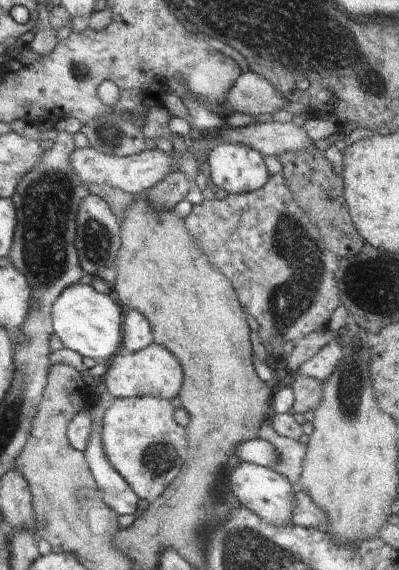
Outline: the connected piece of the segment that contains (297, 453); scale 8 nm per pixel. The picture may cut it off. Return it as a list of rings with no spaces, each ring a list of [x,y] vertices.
[[[269,418],[261,422],[261,428],[259,428],[259,434],[257,436],[259,436],[259,439],[271,442],[275,446],[275,450],[277,450],[279,460],[277,460],[277,464],[273,466],[272,470],[279,472],[281,476],[285,476],[291,484],[298,486],[306,446],[297,440],[279,436],[272,428]]]

